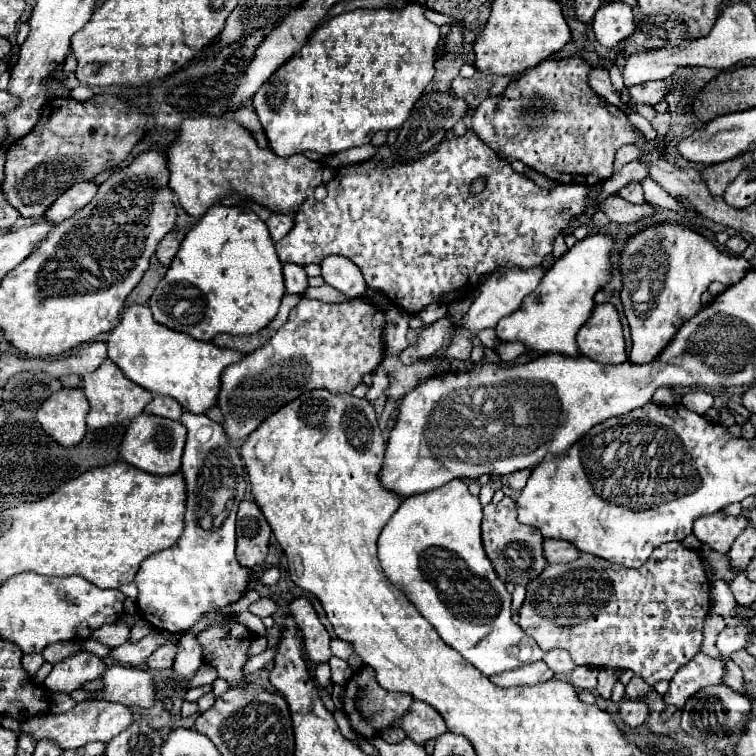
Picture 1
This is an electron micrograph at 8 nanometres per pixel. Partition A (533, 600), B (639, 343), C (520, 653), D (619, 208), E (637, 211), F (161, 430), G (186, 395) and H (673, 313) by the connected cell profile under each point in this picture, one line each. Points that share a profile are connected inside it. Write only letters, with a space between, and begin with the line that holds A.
A
B H
C
D E
F
G

